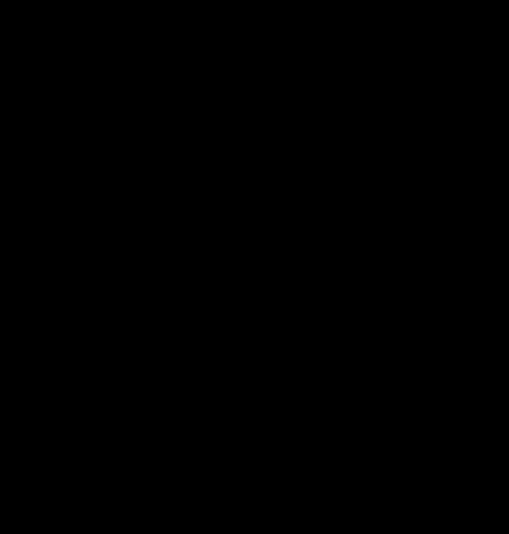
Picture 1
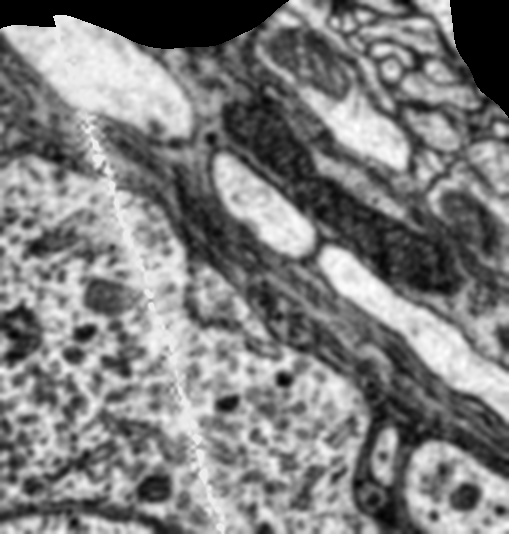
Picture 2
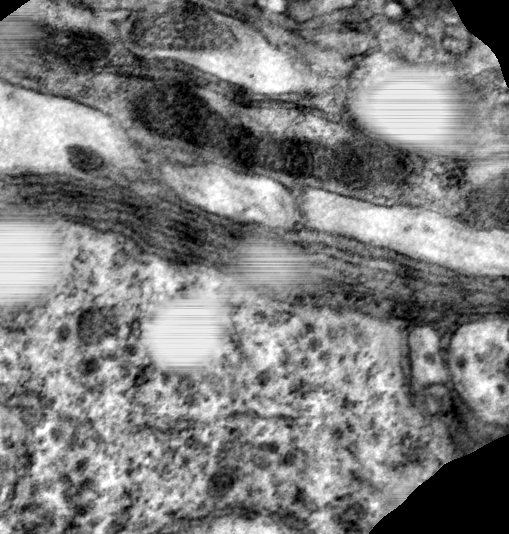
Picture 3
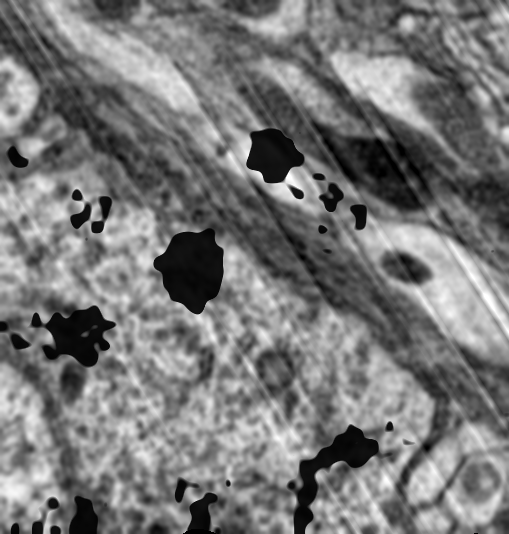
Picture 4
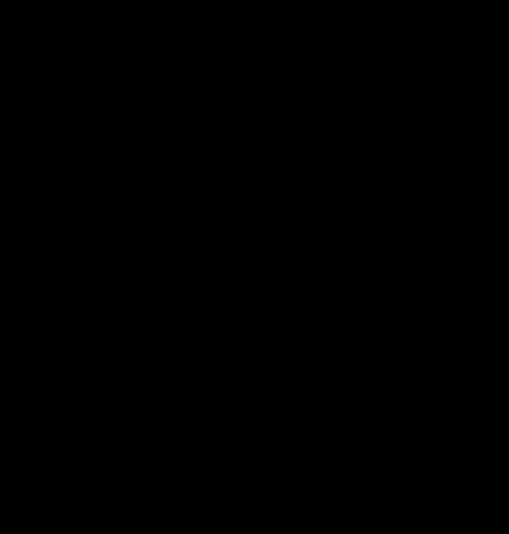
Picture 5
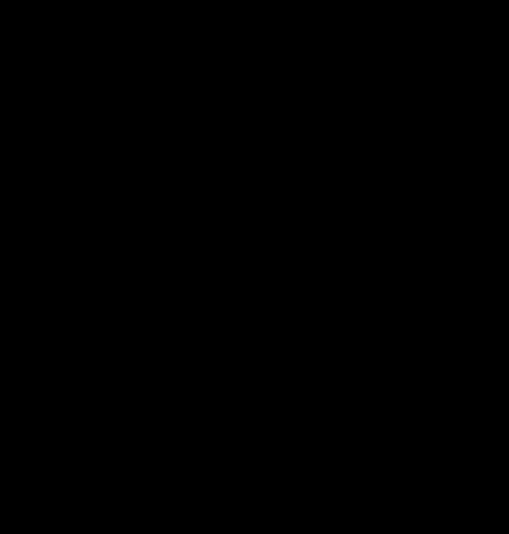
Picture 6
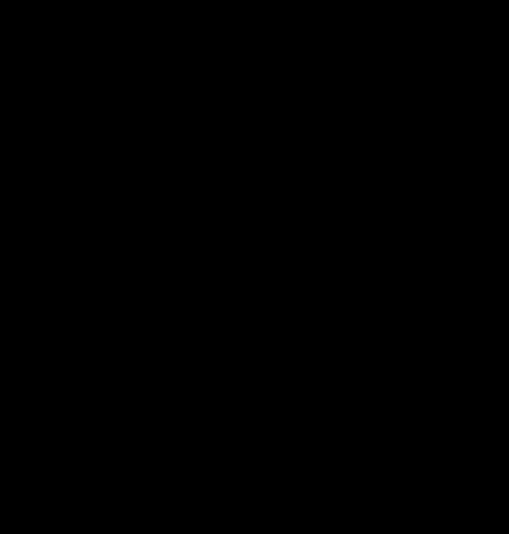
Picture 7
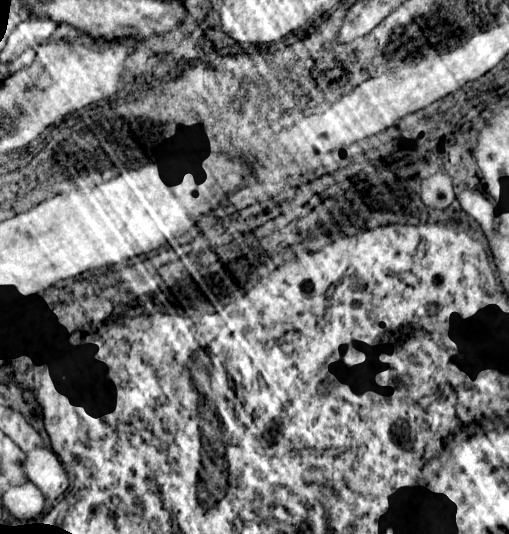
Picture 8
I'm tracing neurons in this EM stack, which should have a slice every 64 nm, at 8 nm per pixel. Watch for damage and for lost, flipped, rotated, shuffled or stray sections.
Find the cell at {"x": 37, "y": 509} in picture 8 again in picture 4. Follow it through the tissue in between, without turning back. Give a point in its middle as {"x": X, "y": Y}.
{"x": 432, "y": 521}

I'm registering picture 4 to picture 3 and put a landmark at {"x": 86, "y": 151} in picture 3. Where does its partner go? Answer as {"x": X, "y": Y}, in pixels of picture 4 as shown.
{"x": 415, "y": 263}

